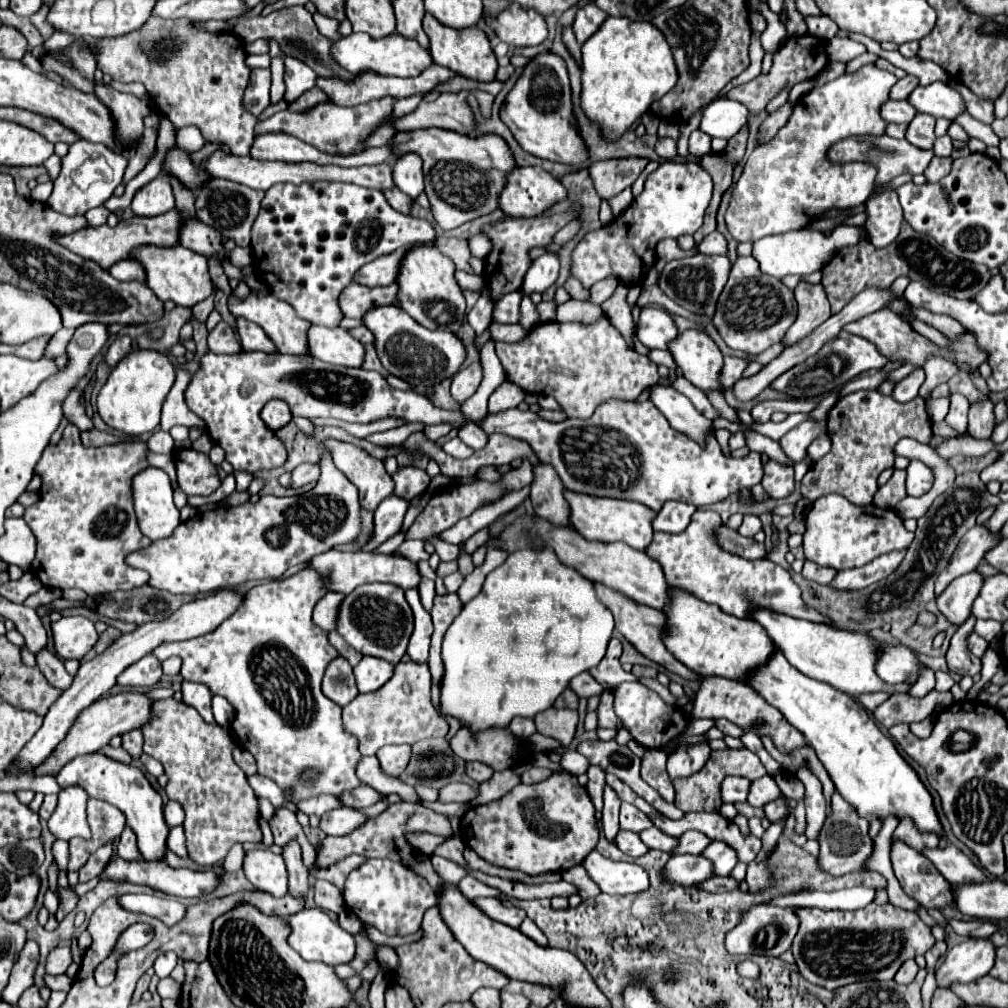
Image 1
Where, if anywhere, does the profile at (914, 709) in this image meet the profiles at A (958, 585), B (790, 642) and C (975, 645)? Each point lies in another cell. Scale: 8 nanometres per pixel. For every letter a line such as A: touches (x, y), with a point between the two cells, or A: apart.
A: apart
B: touches (899, 692)
C: apart

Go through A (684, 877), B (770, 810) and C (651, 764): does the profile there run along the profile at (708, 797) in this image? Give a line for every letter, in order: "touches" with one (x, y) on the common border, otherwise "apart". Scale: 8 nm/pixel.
A: apart
B: apart
C: touches (674, 790)

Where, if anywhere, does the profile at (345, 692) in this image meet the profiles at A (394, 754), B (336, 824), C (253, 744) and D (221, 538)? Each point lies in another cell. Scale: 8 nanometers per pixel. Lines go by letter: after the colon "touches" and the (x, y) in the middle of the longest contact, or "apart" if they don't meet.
A: apart
B: apart
C: touches (321, 685)
D: apart

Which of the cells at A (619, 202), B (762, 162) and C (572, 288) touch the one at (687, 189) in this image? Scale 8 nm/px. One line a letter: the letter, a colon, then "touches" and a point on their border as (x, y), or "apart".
A: touches (626, 208)
B: apart
C: touches (580, 282)

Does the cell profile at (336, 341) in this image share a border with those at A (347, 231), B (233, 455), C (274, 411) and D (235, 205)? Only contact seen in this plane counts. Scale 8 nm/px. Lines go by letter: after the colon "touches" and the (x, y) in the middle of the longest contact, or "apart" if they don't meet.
A: touches (325, 326)
B: touches (333, 364)
C: apart
D: apart

